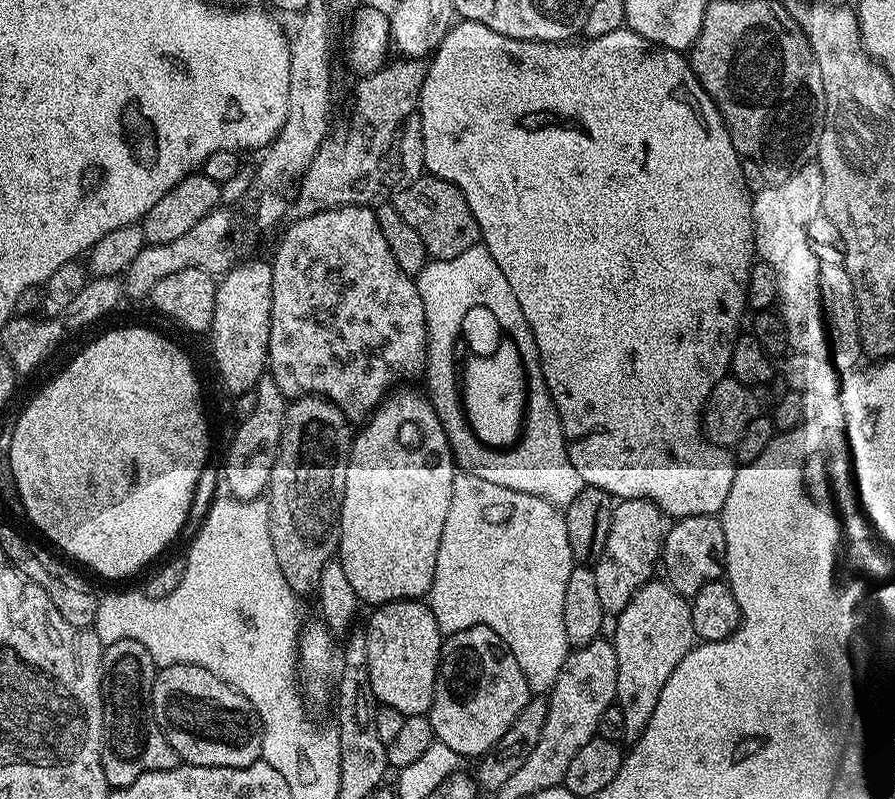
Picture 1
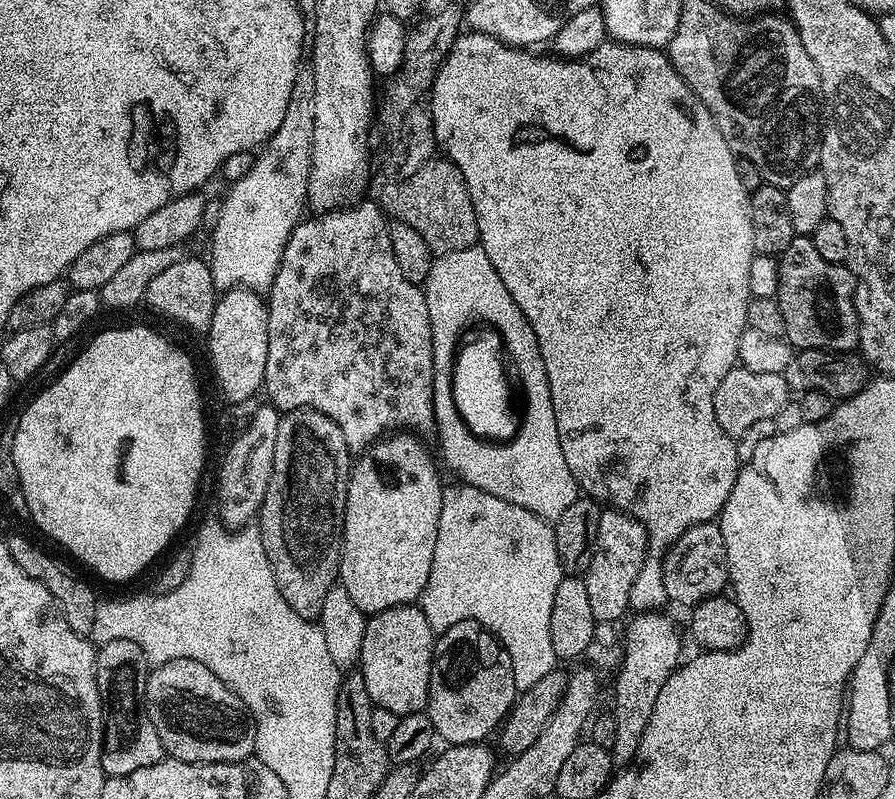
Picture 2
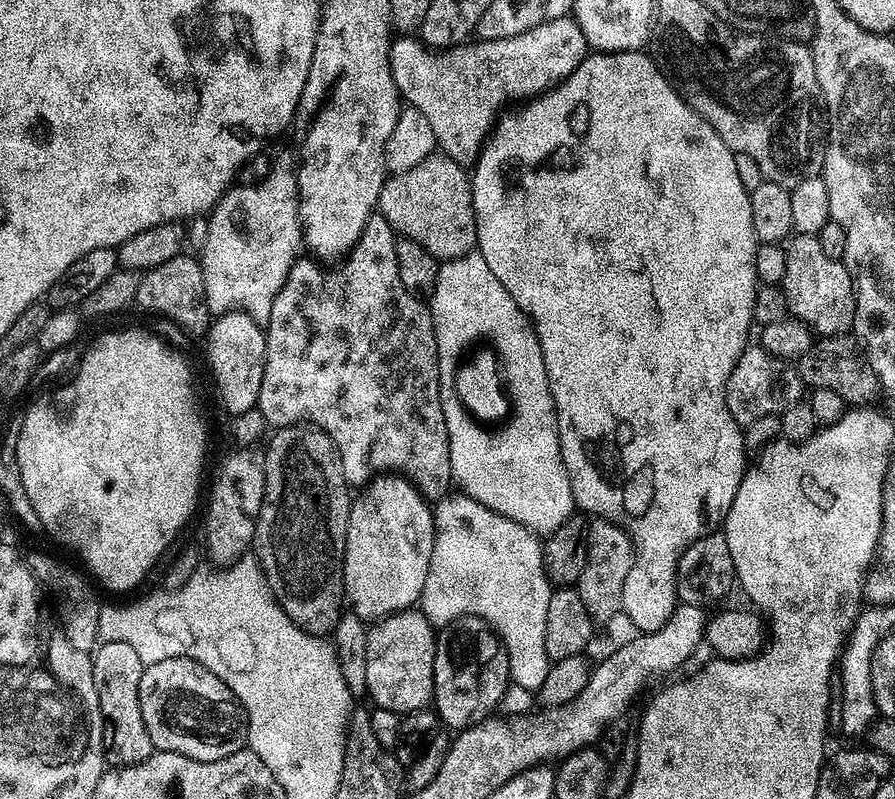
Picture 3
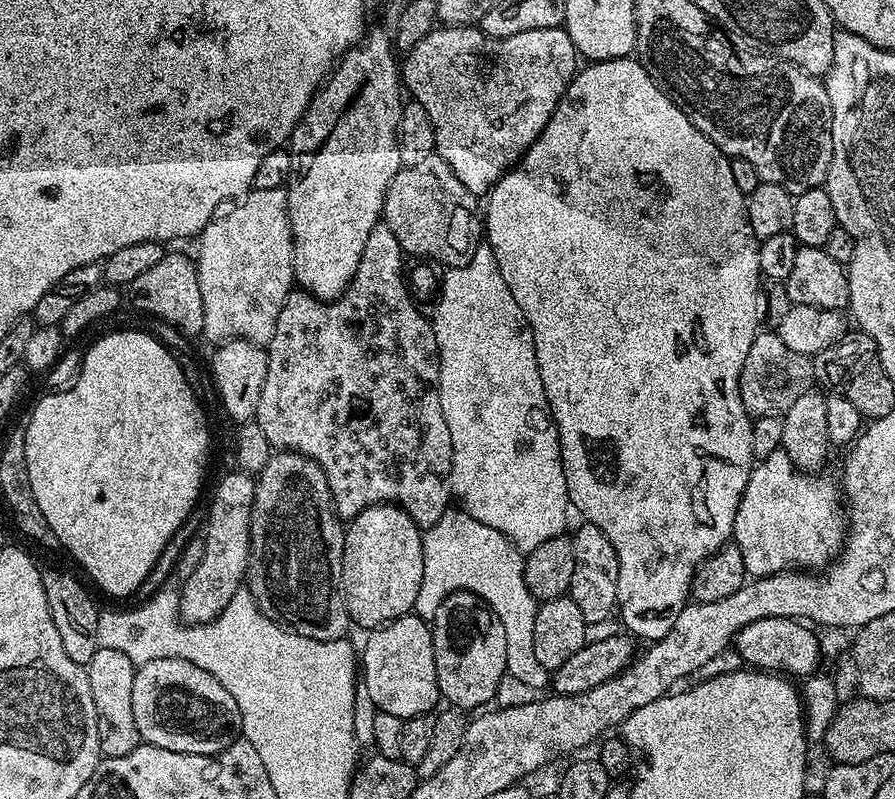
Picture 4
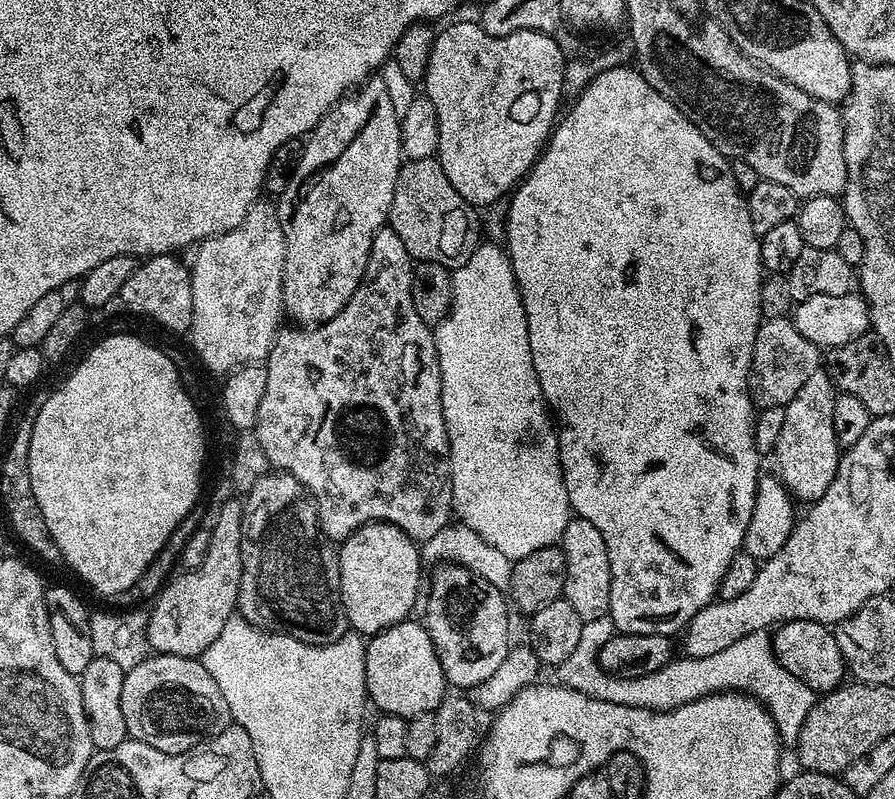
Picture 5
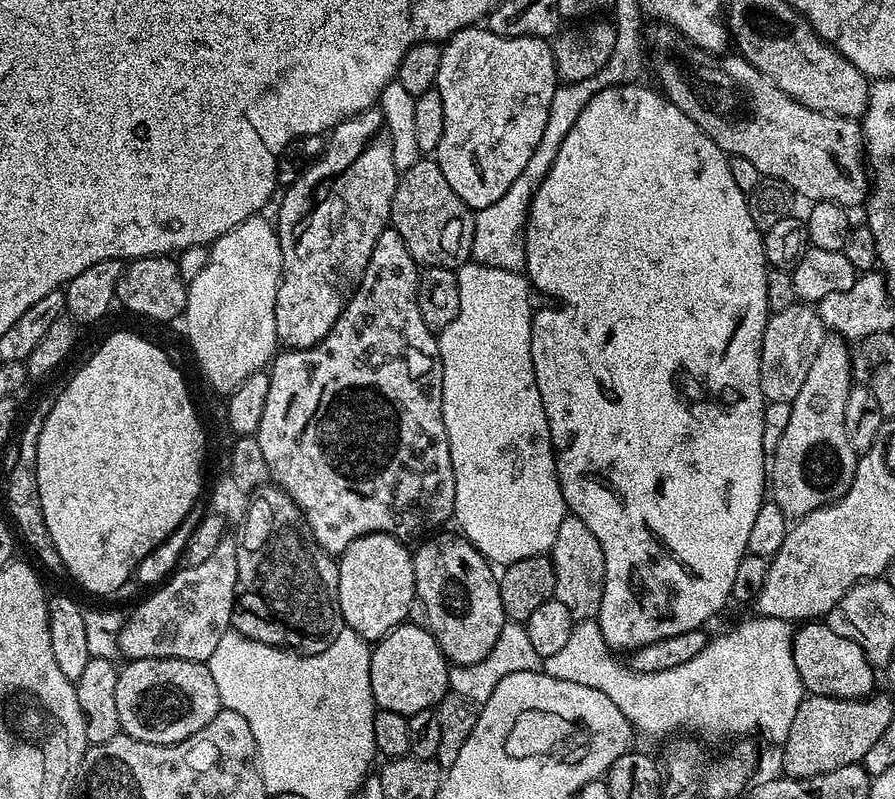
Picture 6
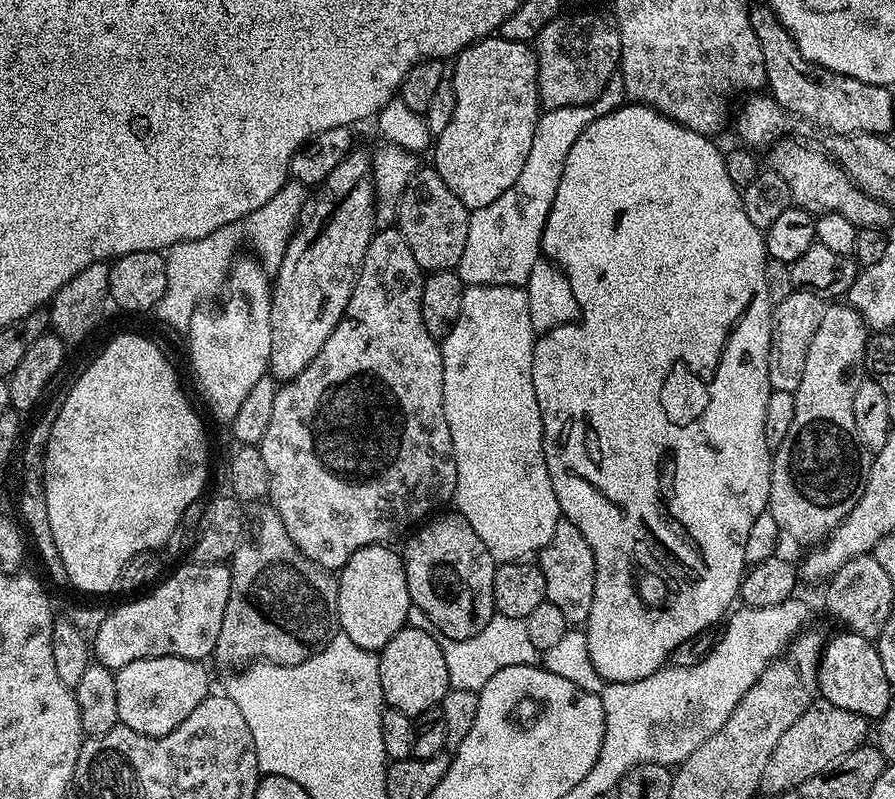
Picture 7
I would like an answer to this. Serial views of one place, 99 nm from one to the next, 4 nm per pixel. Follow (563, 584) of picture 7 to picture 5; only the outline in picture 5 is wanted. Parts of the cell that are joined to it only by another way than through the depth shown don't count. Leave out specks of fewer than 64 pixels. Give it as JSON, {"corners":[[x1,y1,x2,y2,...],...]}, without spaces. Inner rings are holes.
{"corners":[[569,519,564,535,558,541,564,549,566,558,566,582,563,599,578,610,580,619,587,622,594,618,609,615,610,606,610,558,606,550,606,542,602,542,602,534,598,534,598,526,589,520]]}

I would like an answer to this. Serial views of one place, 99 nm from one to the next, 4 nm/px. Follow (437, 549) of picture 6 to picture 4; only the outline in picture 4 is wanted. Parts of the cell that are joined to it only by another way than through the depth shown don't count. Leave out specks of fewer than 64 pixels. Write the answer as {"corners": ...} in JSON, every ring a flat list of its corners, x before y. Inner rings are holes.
{"corners":[[449,594,441,600,439,606,436,608,436,615,431,621,430,628,434,633,432,636,432,654,434,662,436,663,436,686,441,697,444,696,449,700,449,705,455,706,457,709,465,710,464,708,476,708,479,704,484,704,496,692,496,687,500,684,500,679,505,679,506,676,506,630,502,630,502,622,496,618,496,615,490,610,483,610,480,612,481,605,468,604,469,597,464,594]]}

